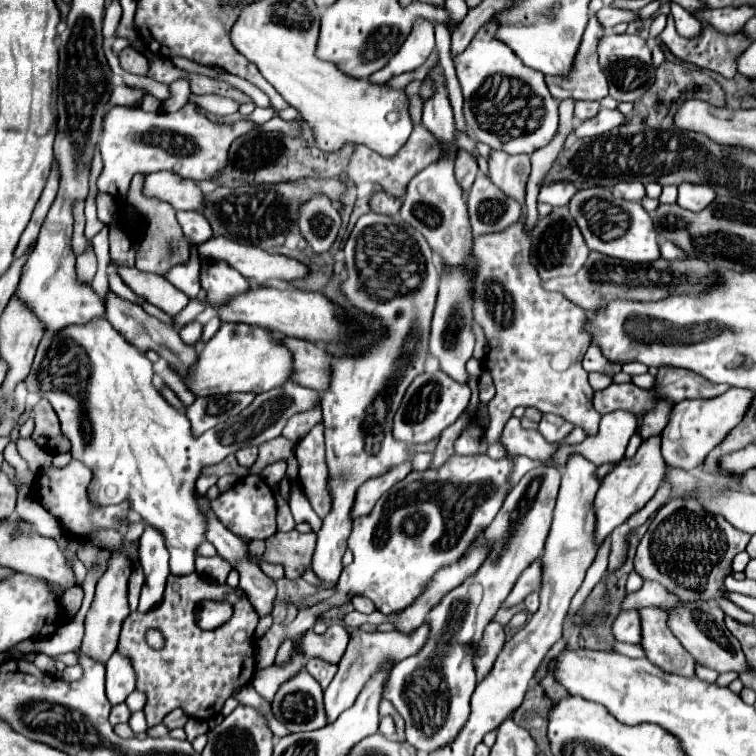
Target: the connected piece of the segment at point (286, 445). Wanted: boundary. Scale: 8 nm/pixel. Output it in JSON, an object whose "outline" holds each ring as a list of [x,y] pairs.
{"outline":[[[284,436],[272,438],[258,446],[258,456],[250,468],[250,473],[260,475],[262,470],[272,464],[274,460],[288,460],[294,454],[294,442],[290,442]]]}

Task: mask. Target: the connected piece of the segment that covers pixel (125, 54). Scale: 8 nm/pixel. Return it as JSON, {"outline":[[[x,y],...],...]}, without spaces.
{"outline":[[[124,48],[120,52],[120,66],[130,72],[130,74],[138,74],[138,76],[146,76],[148,70],[150,70],[150,62],[144,54],[136,52],[134,48]]]}

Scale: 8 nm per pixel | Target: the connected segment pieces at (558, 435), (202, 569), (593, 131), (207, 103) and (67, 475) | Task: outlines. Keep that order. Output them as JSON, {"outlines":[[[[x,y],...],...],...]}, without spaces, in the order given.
{"outlines":[[[[544,414],[540,424],[538,424],[538,432],[548,440],[548,442],[562,442],[564,436],[572,430],[572,424],[566,422],[564,418],[558,418],[554,414]]],[[[196,554],[196,572],[202,574],[202,576],[208,576],[210,580],[218,582],[218,584],[224,584],[226,582],[226,576],[228,572],[232,570],[232,566],[220,558],[220,556],[214,556],[214,558],[206,558],[206,556],[198,556]]],[[[600,110],[596,118],[592,118],[586,124],[580,124],[576,128],[576,136],[584,138],[584,136],[598,136],[604,132],[610,132],[612,128],[618,128],[626,122],[626,116],[620,110]]],[[[190,94],[190,100],[200,104],[204,110],[216,114],[216,116],[228,116],[228,114],[234,114],[238,112],[238,102],[230,100],[230,98],[222,98],[222,96],[212,96],[212,94],[206,94],[206,96],[194,96]]],[[[72,460],[66,468],[58,470],[58,468],[50,468],[46,470],[44,474],[40,474],[40,480],[34,482],[34,492],[38,496],[38,502],[52,514],[60,520],[62,528],[70,534],[76,534],[76,536],[86,536],[90,530],[94,528],[114,528],[114,530],[120,530],[122,524],[128,522],[128,506],[126,502],[124,504],[118,504],[118,506],[104,506],[104,508],[98,508],[94,504],[88,502],[88,496],[86,496],[86,488],[90,484],[90,478],[92,478],[92,472],[88,466],[84,466],[82,462],[78,460]]]]}

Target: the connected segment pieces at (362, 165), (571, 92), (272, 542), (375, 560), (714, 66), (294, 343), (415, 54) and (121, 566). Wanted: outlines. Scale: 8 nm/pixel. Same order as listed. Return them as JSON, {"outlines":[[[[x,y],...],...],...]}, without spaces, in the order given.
{"outlines":[[[[412,80],[408,86],[406,86],[406,96],[408,96],[408,102],[410,102],[410,118],[414,120],[414,130],[408,138],[408,142],[402,146],[402,150],[394,156],[394,158],[382,158],[380,154],[376,154],[374,150],[358,144],[354,146],[354,152],[352,152],[352,158],[350,158],[350,164],[348,164],[348,180],[354,182],[354,184],[362,184],[362,182],[372,182],[372,184],[378,184],[384,192],[396,196],[396,198],[402,198],[404,192],[406,192],[406,186],[408,182],[420,172],[424,170],[426,166],[430,164],[436,164],[438,160],[442,160],[446,156],[444,152],[444,146],[438,142],[438,138],[428,130],[424,128],[422,124],[422,98],[420,98],[420,80]]],[[[590,18],[578,58],[574,62],[574,74],[570,78],[546,76],[546,86],[554,98],[572,100],[602,100],[608,96],[608,80],[602,74],[596,58],[598,38],[604,34],[596,18]]],[[[296,530],[286,534],[274,534],[266,540],[266,552],[262,556],[248,554],[254,564],[270,562],[270,564],[284,564],[286,578],[294,580],[300,578],[306,568],[312,568],[314,556],[314,534],[300,534]]],[[[454,454],[438,470],[410,472],[394,484],[370,514],[354,518],[354,528],[348,538],[348,550],[352,550],[354,562],[342,570],[336,594],[312,608],[300,610],[290,624],[274,624],[266,636],[256,642],[256,668],[268,668],[286,638],[292,640],[300,632],[310,630],[320,612],[342,606],[352,596],[370,598],[382,614],[404,610],[428,588],[432,576],[458,562],[474,536],[494,520],[506,498],[508,474],[510,468],[502,468],[502,460],[494,462],[488,456]]],[[[672,18],[668,20],[668,26],[662,30],[660,40],[662,40],[662,44],[664,44],[678,60],[690,62],[690,64],[694,64],[694,66],[698,66],[698,68],[714,70],[714,72],[722,74],[724,78],[732,78],[732,76],[736,74],[736,64],[734,64],[734,60],[736,60],[738,54],[742,54],[742,52],[750,46],[750,40],[746,40],[746,38],[742,36],[742,32],[734,34],[734,38],[726,38],[724,34],[718,34],[716,30],[710,30],[710,26],[704,26],[704,32],[702,32],[700,38],[686,40],[686,38],[678,36]]],[[[284,338],[284,344],[290,346],[294,354],[294,382],[300,386],[318,390],[318,394],[324,394],[330,386],[330,372],[334,358],[326,352],[324,346],[318,346],[314,342],[302,342],[296,338]]],[[[418,18],[412,26],[412,32],[404,40],[396,56],[388,62],[388,66],[374,72],[368,80],[372,84],[386,84],[392,76],[420,68],[432,52],[434,52],[434,24],[426,18]]],[[[120,550],[112,552],[108,568],[106,568],[106,572],[100,576],[100,580],[96,584],[96,594],[94,594],[94,600],[92,600],[90,610],[86,614],[86,620],[84,620],[86,632],[84,632],[84,642],[82,642],[80,654],[88,656],[88,658],[92,658],[96,662],[102,662],[102,664],[106,664],[110,660],[110,656],[116,652],[118,636],[120,636],[120,630],[122,630],[122,622],[130,614],[126,570],[128,570],[128,578],[130,578],[130,572],[132,572],[130,558],[124,552],[120,552]]]]}

